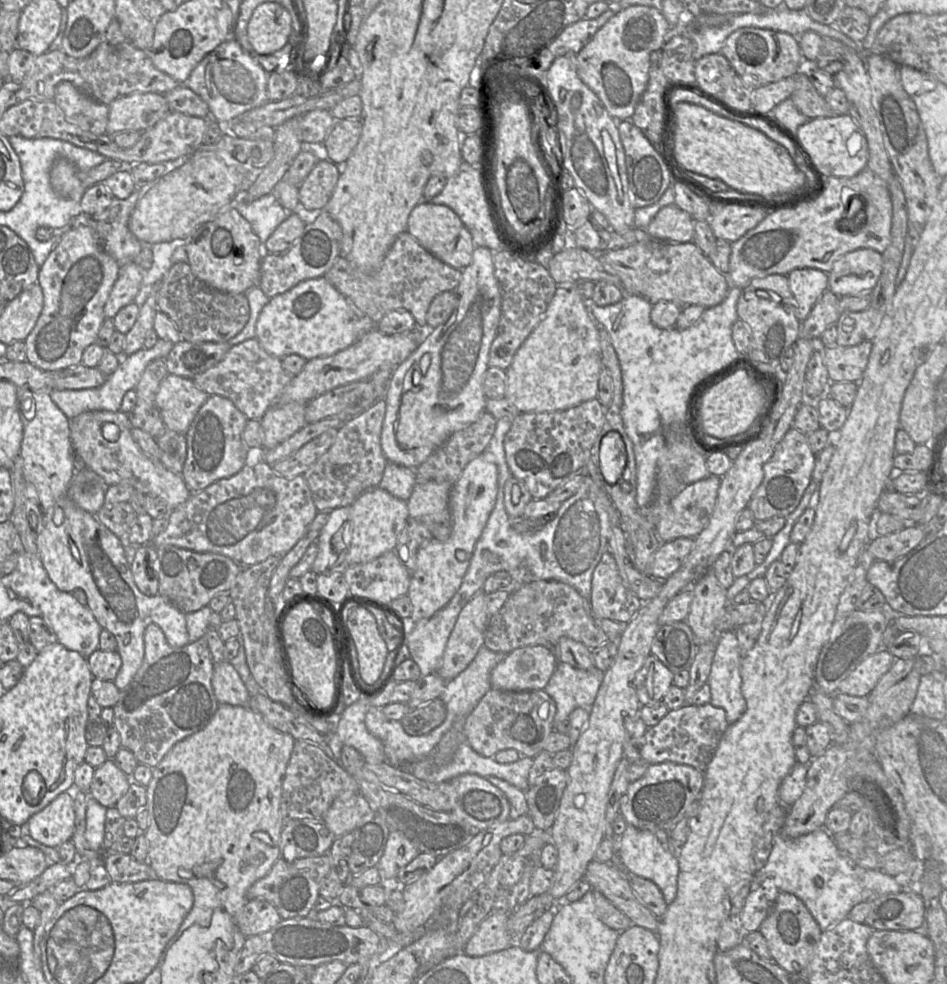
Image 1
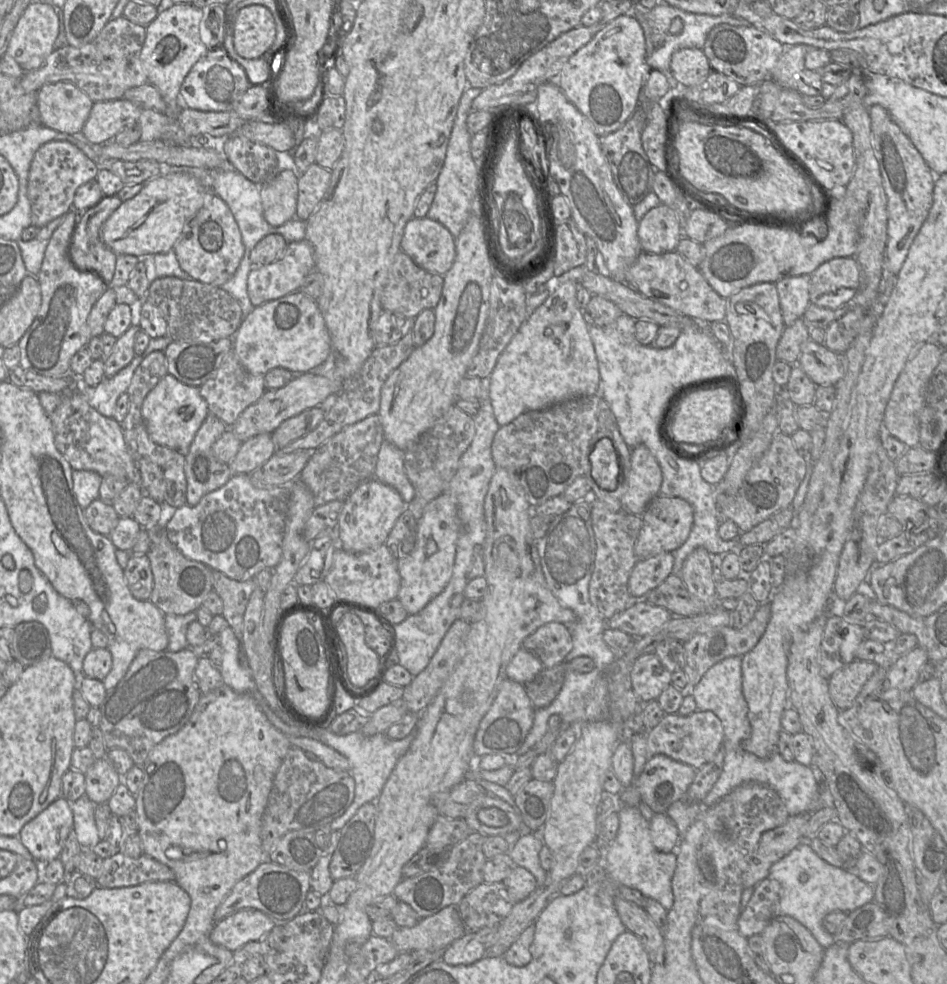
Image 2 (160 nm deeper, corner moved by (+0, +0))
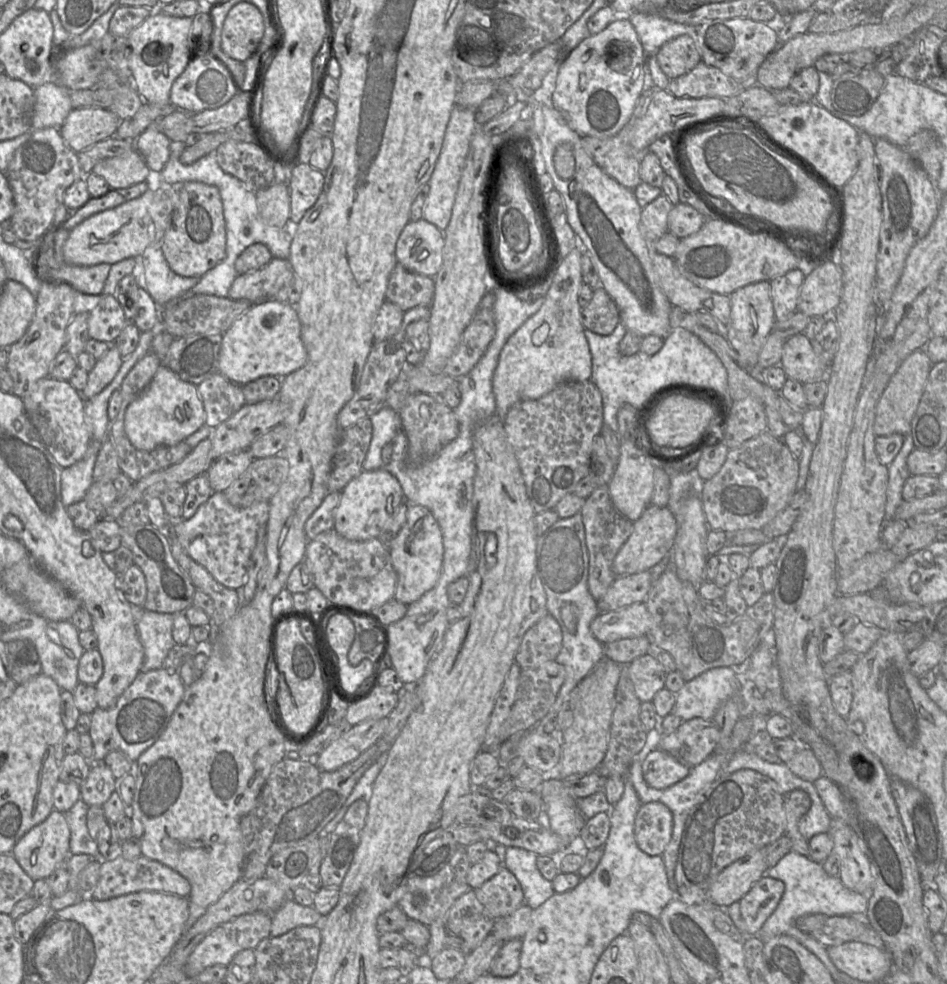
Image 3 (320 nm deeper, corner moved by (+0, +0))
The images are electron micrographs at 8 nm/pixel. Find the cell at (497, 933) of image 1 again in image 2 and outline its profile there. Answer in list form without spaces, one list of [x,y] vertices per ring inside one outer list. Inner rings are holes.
[[[467,931],[442,952],[441,960],[449,965],[469,965],[485,957],[486,946],[477,939],[475,931]]]

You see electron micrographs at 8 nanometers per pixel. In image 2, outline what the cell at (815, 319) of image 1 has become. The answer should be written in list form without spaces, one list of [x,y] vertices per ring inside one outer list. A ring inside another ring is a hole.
[[[803,318],[797,319],[790,326],[785,326],[776,348],[777,360],[791,365],[797,364],[801,354],[801,346],[809,339],[810,329]]]

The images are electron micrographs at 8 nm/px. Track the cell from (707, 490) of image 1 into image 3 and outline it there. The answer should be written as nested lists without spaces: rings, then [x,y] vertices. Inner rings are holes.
[[[648,505],[642,515],[633,522],[631,535],[615,556],[612,564],[613,573],[619,577],[643,572],[654,567],[671,551],[677,529],[677,520],[668,506]]]

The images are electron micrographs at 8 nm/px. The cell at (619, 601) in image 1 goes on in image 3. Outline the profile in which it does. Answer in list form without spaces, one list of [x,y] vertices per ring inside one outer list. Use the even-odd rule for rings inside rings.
[[[608,485],[598,486],[585,499],[585,504],[580,512],[585,527],[586,545],[589,553],[588,589],[595,601],[598,601],[617,578],[612,571],[612,564],[618,551],[631,535],[633,522],[615,508],[610,498]]]

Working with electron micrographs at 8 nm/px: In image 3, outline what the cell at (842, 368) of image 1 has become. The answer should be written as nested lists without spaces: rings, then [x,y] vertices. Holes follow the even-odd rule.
[[[803,333],[785,341],[780,366],[788,378],[802,384],[825,379],[829,369],[829,365],[824,364],[814,351],[811,340]]]

